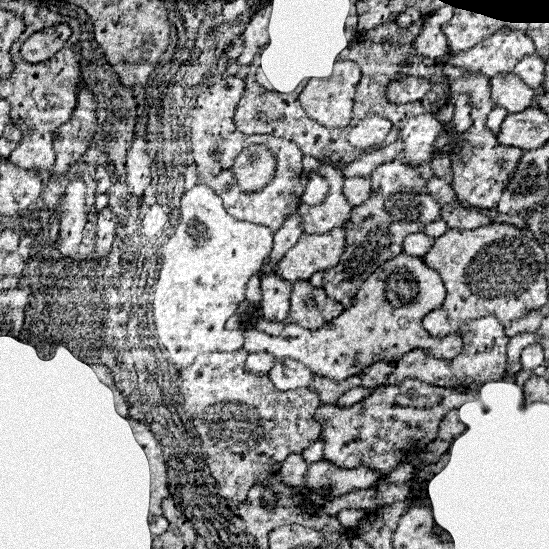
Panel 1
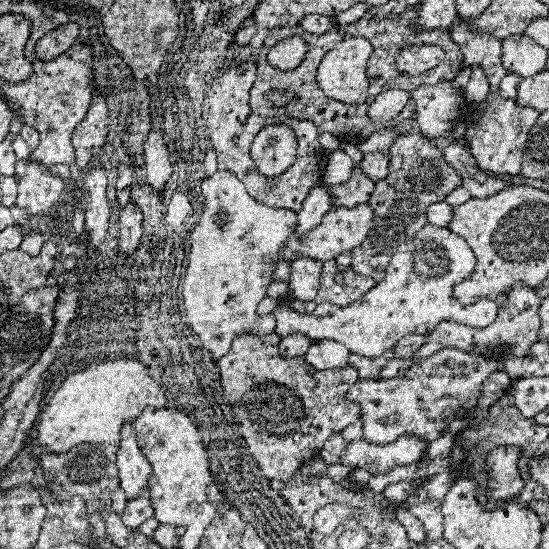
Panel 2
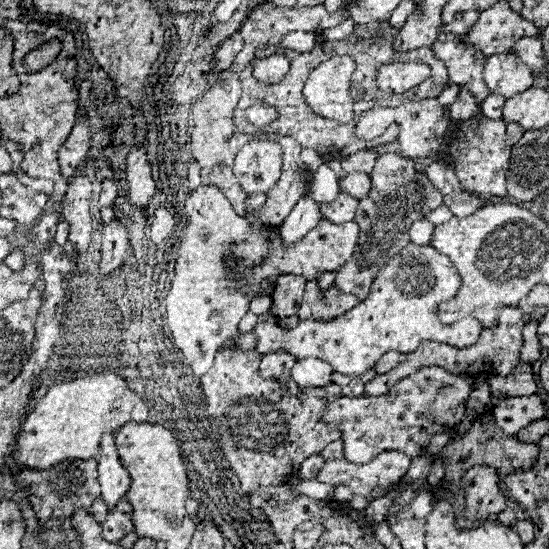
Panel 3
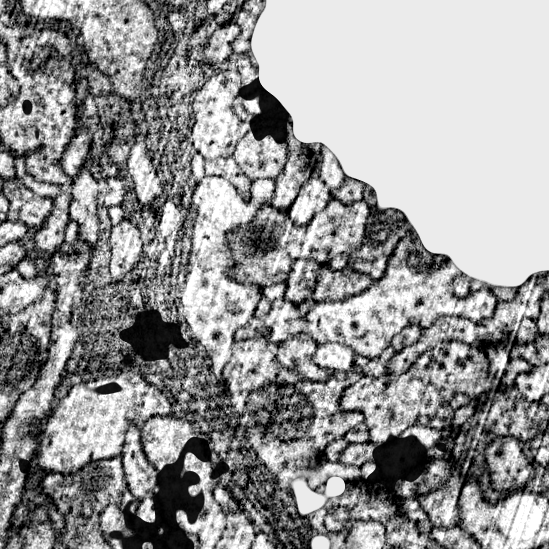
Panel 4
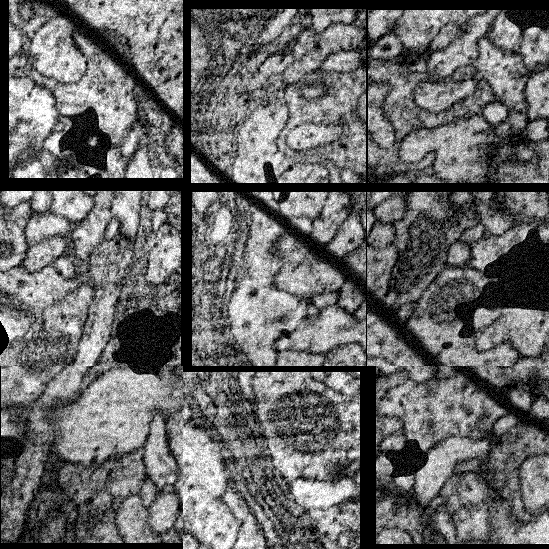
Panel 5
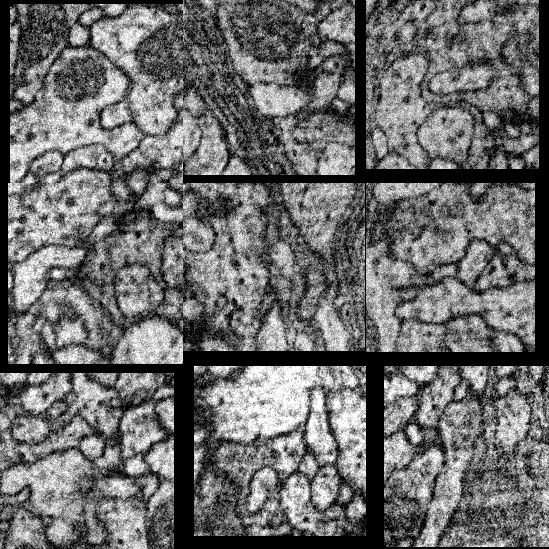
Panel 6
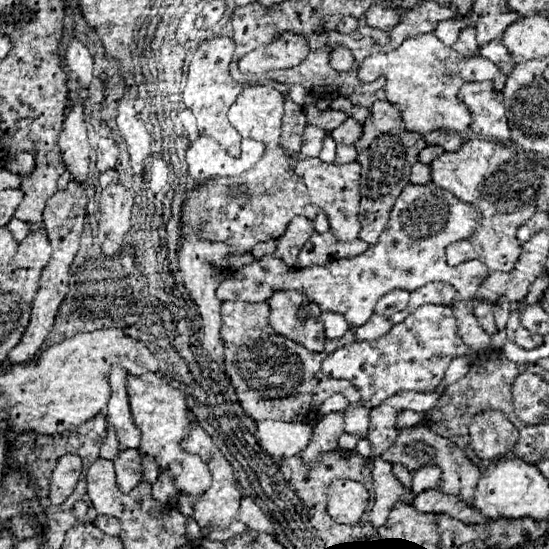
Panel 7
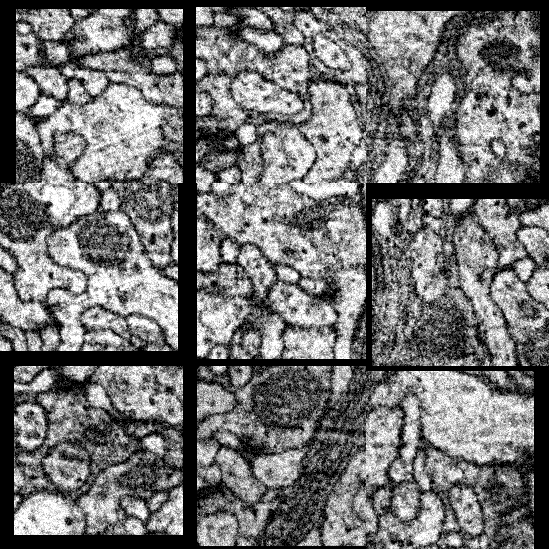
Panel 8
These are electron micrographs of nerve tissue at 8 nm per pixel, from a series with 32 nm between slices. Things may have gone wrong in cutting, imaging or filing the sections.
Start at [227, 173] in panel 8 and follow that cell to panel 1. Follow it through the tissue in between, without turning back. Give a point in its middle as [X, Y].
[292, 231]

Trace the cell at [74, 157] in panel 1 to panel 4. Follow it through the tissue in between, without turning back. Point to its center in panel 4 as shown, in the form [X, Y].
[78, 151]

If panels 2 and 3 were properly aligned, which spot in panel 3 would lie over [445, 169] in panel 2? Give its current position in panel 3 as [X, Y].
[429, 187]

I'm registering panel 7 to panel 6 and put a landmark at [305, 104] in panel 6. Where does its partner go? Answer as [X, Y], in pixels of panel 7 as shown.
[314, 442]

